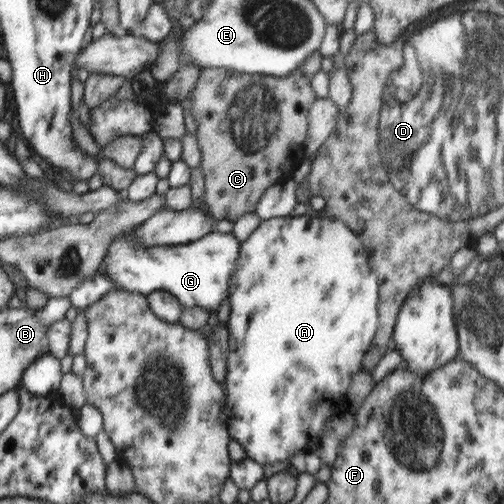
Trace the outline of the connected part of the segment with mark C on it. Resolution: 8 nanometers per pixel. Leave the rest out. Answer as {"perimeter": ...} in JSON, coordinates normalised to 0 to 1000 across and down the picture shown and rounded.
{"perimeter":[[[403,135],[397,141],[389,171],[375,187],[375,198],[381,206],[381,228],[395,242],[387,266],[401,312],[397,331],[411,353],[411,381],[401,397],[411,403],[409,417],[423,433],[466,438],[482,425],[502,425],[518,385],[534,369],[581,355],[585,333],[597,325],[599,315],[607,315],[609,226],[625,196],[617,151],[593,139],[563,153],[470,145],[442,135]]]}

